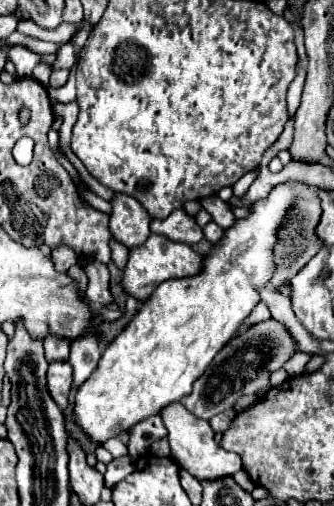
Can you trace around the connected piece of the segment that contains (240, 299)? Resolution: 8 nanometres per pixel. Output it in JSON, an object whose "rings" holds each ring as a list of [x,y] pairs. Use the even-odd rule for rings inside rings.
{"rings":[[[286,181],[274,187],[266,199],[252,205],[252,213],[246,219],[238,219],[224,231],[220,245],[212,247],[210,255],[206,255],[202,273],[186,279],[168,279],[158,285],[150,301],[144,301],[142,309],[132,317],[124,331],[106,345],[94,373],[78,387],[74,397],[74,423],[88,439],[102,445],[120,431],[128,431],[134,423],[158,415],[166,405],[180,401],[186,393],[190,393],[192,383],[206,371],[214,355],[226,345],[226,341],[230,341],[238,325],[260,301],[258,289],[266,287],[274,275],[272,249],[276,245],[276,229],[282,225],[292,199],[296,195],[302,199],[318,197],[318,191],[318,187],[300,181]]]}

